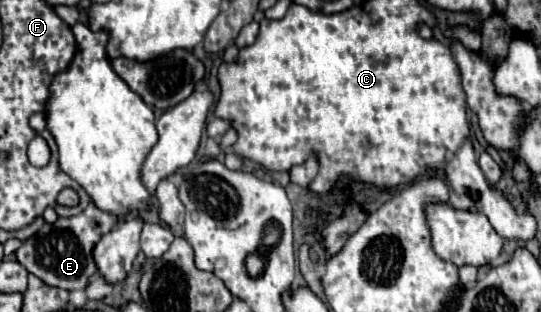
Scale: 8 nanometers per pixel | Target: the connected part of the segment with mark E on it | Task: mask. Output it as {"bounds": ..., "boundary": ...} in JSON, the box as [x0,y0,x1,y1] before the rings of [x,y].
{"bounds":[16,204,118,290],"boundary":[[[94,204],[72,218],[58,218],[52,226],[44,224],[44,228],[30,240],[26,240],[16,250],[16,260],[32,274],[42,278],[48,286],[58,286],[64,290],[82,290],[88,284],[88,278],[96,274],[96,264],[92,260],[92,248],[98,244],[102,234],[116,228],[118,218],[98,210]]]}

